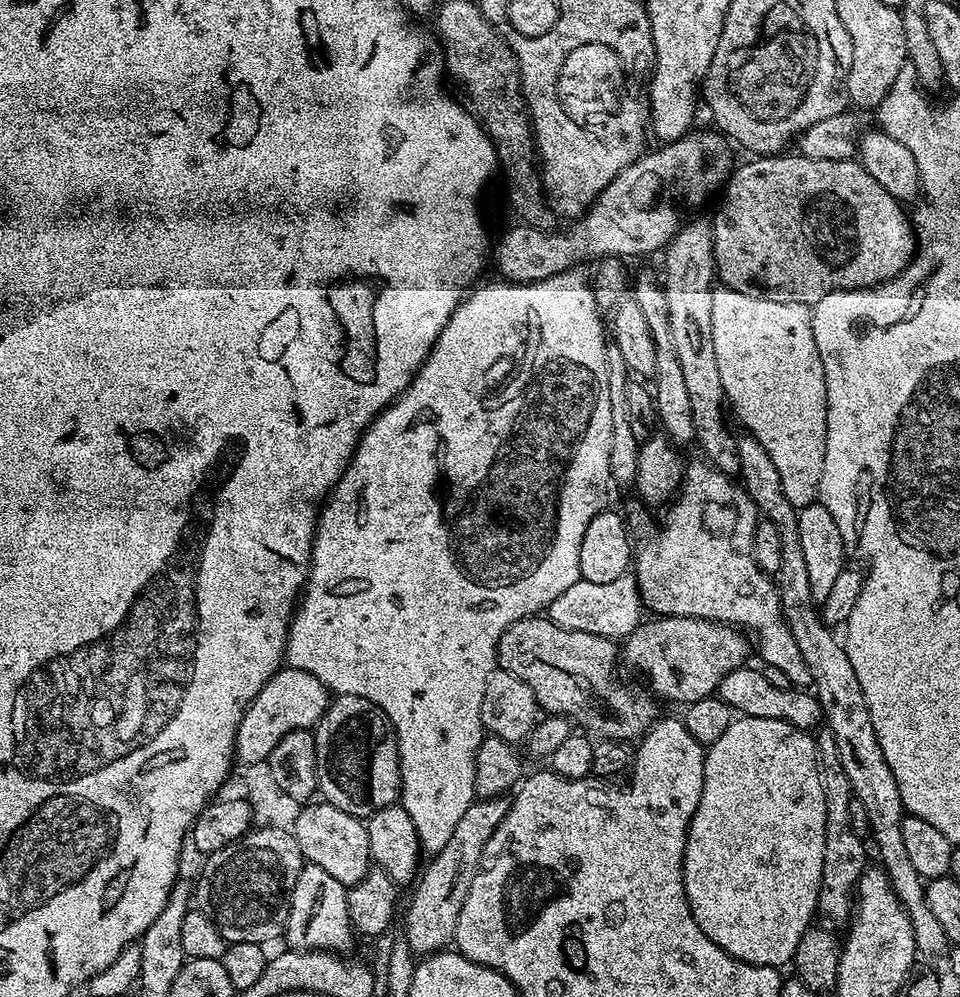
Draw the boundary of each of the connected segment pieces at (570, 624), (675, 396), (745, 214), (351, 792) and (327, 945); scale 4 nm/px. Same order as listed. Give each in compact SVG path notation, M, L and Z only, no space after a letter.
M630 572L620 578L614 578L611 582L575 580L565 593L554 598L546 612L550 620L564 629L582 630L583 633L598 634L600 637L615 640L629 636L644 618L640 588L635 575Z
M640 276L636 280L634 298L638 302L642 314L646 314L646 322L650 322L650 330L654 334L654 342L656 343L656 370L654 376L656 388L654 387L654 399L656 402L656 414L659 423L662 425L663 435L667 436L677 446L685 446L684 444L688 443L691 445L696 439L694 413L690 411L690 393L686 390L682 366L676 357L676 350L672 341L670 326L668 325L668 302L664 296L663 287L657 281L655 284L648 276Z
M777 154L775 156L756 156L749 164L744 164L735 169L728 178L728 183L722 189L719 197L720 209L716 217L711 217L712 245L716 259L716 274L725 288L733 288L739 292L751 290L753 293L764 296L774 302L798 302L814 306L826 292L842 288L871 288L893 280L916 255L918 247L914 225L909 213L903 212L901 201L896 200L855 159L850 160L815 160L799 154Z
M337 695L317 722L314 735L316 782L319 795L327 803L351 816L367 818L399 801L400 758L396 755L396 738L377 704L366 698Z
M305 863L294 882L292 900L288 903L286 940L296 950L347 953L352 944L354 929L348 913L348 888L335 878L330 878L322 866Z

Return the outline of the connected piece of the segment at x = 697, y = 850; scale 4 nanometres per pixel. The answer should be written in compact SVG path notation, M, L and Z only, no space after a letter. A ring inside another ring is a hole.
M740 716L733 719L730 730L718 738L718 742L707 745L704 758L704 785L702 798L698 802L698 810L694 810L694 818L688 827L686 850L684 851L684 889L690 910L694 914L694 922L726 954L744 964L770 966L777 970L783 964L793 963L798 942L802 942L802 934L813 923L820 902L820 883L822 882L822 866L824 865L824 847L826 846L826 798L822 794L820 781L820 762L818 744L811 740L809 733L803 728L795 728L774 718L754 718Z

